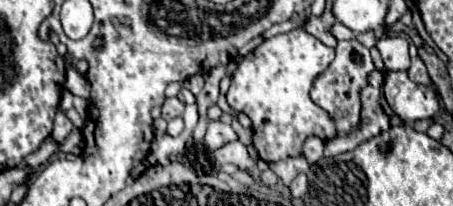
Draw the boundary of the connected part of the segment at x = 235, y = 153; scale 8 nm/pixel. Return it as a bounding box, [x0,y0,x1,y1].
[215,141,257,171]

